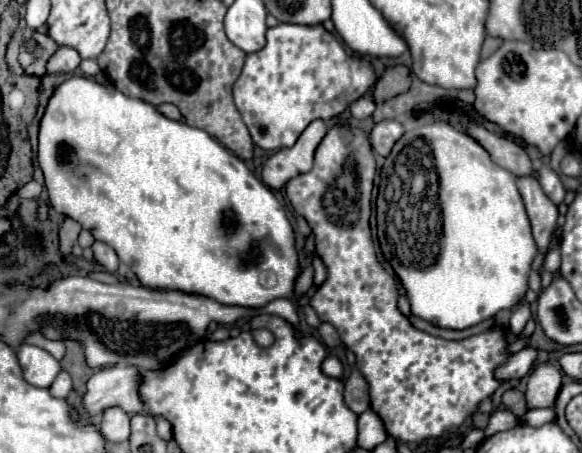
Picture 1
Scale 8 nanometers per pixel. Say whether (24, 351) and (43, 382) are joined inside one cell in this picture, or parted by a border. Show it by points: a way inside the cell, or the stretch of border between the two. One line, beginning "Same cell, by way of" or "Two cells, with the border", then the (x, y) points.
Same cell, by way of (34, 352)

